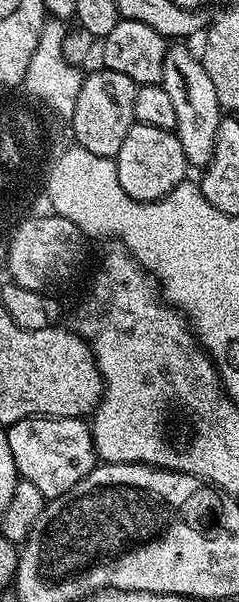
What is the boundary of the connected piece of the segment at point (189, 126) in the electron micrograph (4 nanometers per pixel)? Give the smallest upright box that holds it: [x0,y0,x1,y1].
[162,44,222,171]

